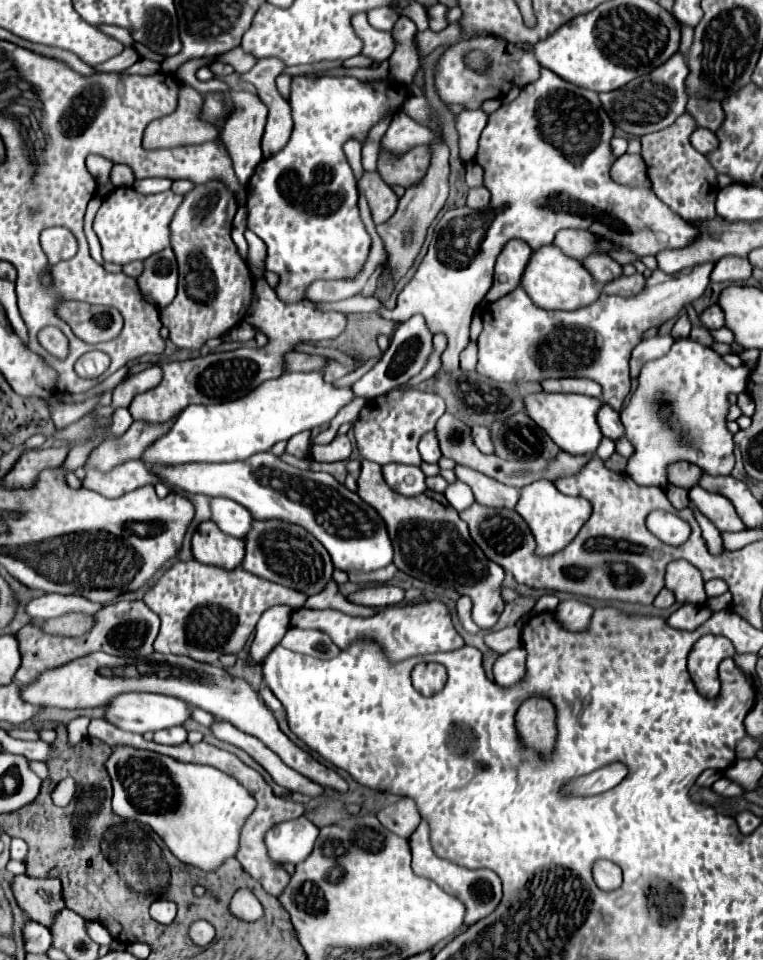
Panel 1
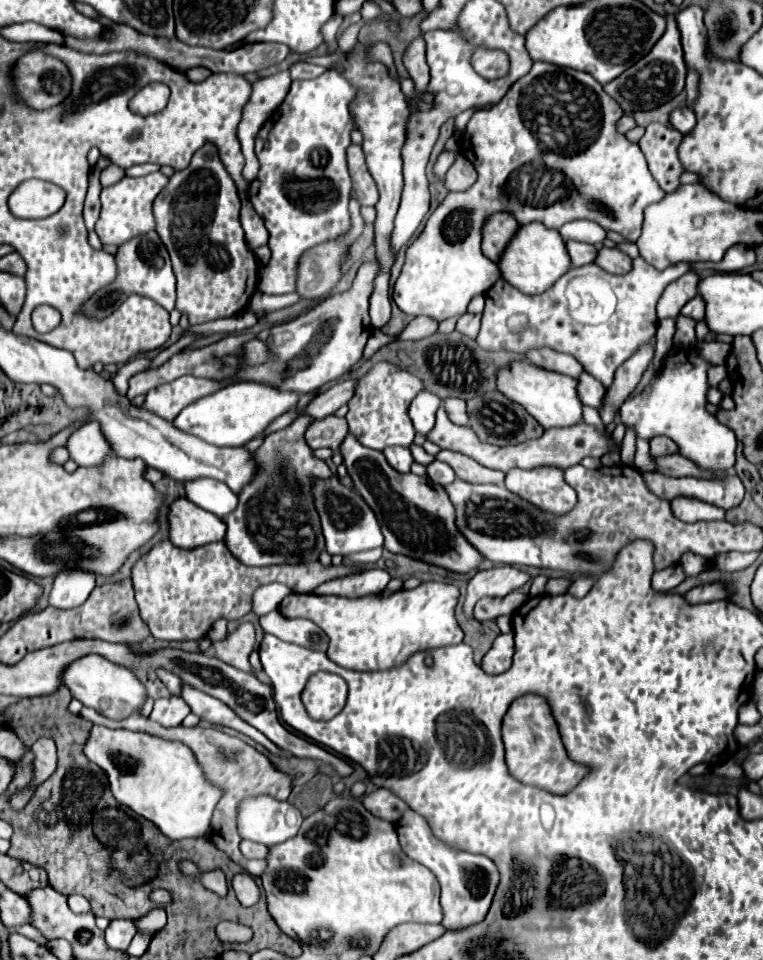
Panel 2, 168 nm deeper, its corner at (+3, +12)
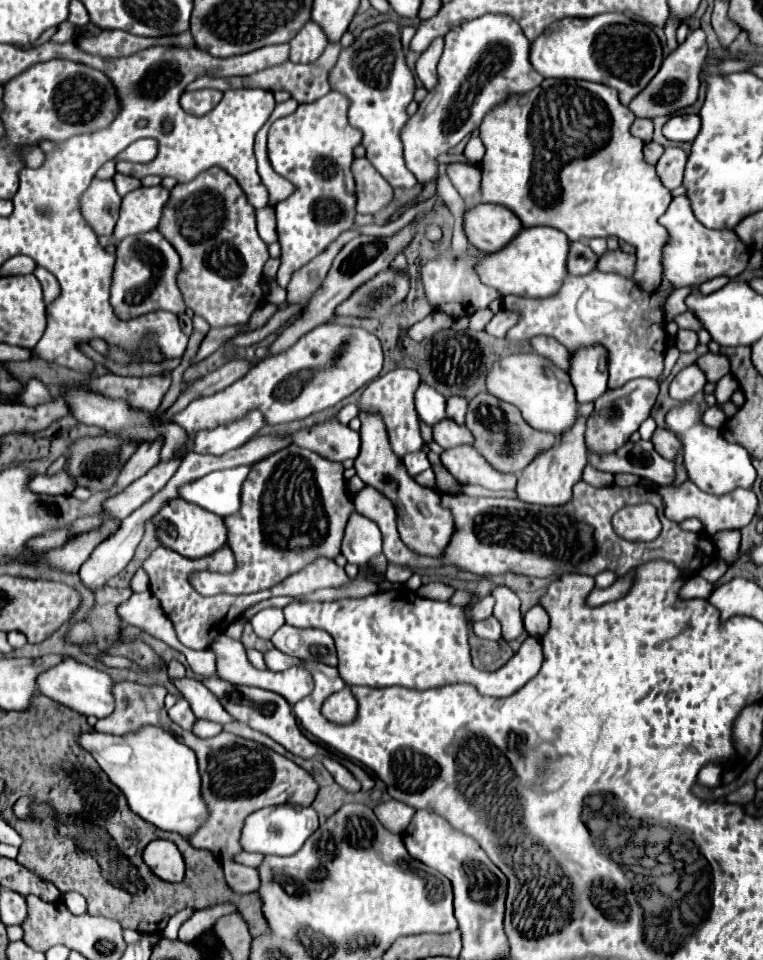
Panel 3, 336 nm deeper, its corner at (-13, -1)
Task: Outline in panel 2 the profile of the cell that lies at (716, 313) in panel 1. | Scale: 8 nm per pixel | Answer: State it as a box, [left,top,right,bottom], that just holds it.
[682,295,706,321]

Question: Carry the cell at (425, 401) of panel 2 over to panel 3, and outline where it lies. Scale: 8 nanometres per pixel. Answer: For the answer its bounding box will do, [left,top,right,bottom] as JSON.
[416,382,446,426]

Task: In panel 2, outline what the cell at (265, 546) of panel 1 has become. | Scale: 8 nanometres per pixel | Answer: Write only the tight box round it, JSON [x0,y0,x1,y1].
[224,415,330,565]

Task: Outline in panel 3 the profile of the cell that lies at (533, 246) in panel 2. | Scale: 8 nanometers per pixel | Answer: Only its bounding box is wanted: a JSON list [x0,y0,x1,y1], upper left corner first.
[476,226,570,298]

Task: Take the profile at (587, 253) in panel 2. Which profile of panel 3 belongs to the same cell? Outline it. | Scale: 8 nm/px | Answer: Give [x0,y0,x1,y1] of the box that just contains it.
[568,242,598,276]

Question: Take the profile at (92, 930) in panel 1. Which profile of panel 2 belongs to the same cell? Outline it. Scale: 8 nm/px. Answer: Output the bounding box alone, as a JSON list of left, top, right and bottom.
[68,895,90,913]

